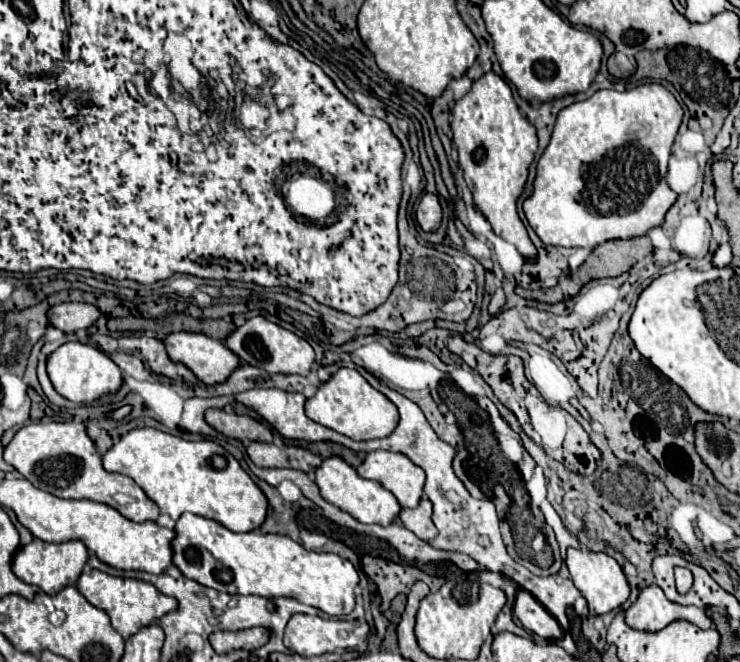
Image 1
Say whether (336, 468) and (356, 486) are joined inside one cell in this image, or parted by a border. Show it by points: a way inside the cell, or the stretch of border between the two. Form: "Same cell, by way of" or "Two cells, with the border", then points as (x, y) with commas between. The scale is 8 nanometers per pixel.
Same cell, by way of (349, 473)

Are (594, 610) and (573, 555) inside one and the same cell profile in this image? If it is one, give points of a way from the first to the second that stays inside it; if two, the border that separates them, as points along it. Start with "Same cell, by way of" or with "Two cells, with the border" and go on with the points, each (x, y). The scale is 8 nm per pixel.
Same cell, by way of (590, 583)

